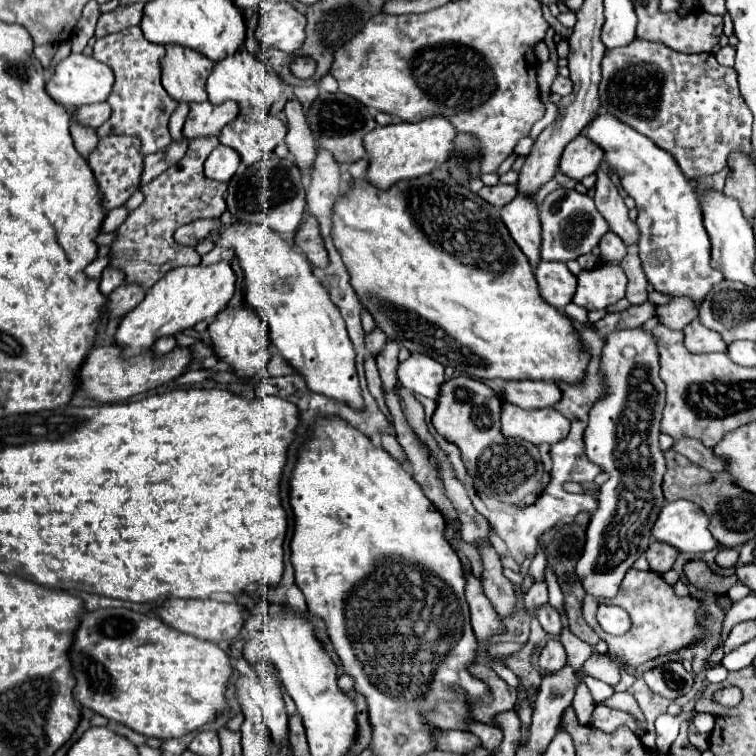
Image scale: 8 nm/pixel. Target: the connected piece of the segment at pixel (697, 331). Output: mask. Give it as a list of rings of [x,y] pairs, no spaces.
[[[695,318],[689,326],[685,326],[683,334],[685,334],[687,350],[691,350],[695,354],[711,354],[711,352],[725,352],[727,350],[727,342],[721,338],[721,334],[707,330],[699,322],[699,318]]]

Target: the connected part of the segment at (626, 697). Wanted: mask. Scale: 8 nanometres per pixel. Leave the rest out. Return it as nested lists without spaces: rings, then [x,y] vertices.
[[[621,692],[621,694],[613,694],[613,696],[609,696],[607,700],[603,700],[603,702],[593,702],[595,706],[599,706],[599,704],[605,704],[605,706],[609,706],[609,708],[615,708],[615,710],[623,710],[623,712],[629,712],[629,714],[633,714],[633,716],[637,716],[641,722],[639,722],[639,726],[643,728],[643,730],[647,730],[647,722],[643,720],[643,712],[641,712],[641,708],[637,706],[637,702],[635,702],[635,698],[629,694],[629,692]]]

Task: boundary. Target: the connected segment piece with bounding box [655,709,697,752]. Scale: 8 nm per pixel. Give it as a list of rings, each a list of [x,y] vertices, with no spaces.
[[[694,709],[677,716],[661,714],[661,716],[655,720],[655,732],[657,732],[657,750],[667,752],[667,750],[671,748],[671,744],[675,742],[677,734],[679,734],[679,724],[681,724],[681,720],[692,720],[696,715],[697,712]]]

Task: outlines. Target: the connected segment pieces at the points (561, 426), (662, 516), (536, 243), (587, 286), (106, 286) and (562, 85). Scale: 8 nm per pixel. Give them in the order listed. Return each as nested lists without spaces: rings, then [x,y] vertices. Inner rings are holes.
[[[505,402],[501,414],[501,434],[505,438],[521,438],[535,446],[555,444],[567,436],[569,422],[553,408],[523,410]]]
[[[689,500],[665,502],[653,526],[653,536],[661,542],[675,546],[679,552],[699,554],[717,546],[709,532],[709,516],[703,508]]]
[[[519,194],[513,202],[501,208],[501,218],[535,270],[541,260],[541,224],[535,200]]]
[[[605,262],[595,270],[583,270],[577,280],[573,302],[585,310],[603,310],[625,298],[627,276],[619,262]]]
[[[103,270],[103,278],[99,284],[99,290],[103,296],[111,294],[115,288],[119,286],[119,274],[115,274],[115,270]]]
[[[557,76],[555,82],[553,82],[553,88],[551,88],[555,94],[561,94],[561,96],[567,96],[573,92],[573,82],[571,78],[563,78],[563,76]]]

